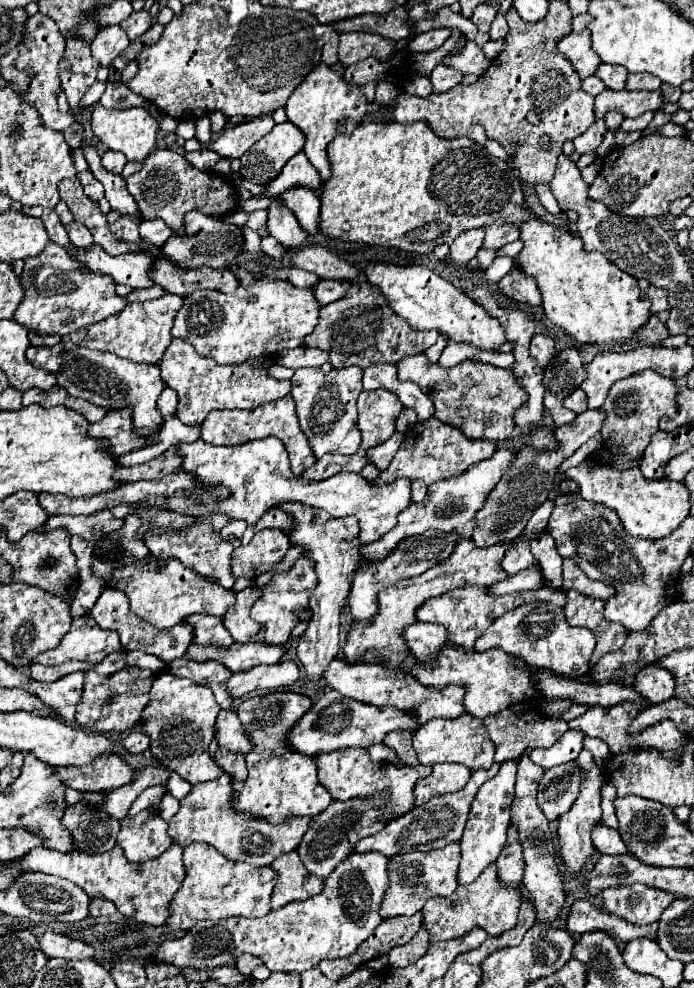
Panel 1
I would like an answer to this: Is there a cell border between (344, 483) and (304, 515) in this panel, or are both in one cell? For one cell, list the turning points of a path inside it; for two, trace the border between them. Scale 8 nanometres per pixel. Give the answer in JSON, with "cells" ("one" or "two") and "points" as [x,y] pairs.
{"cells":"two","points":[[280,505],[286,502],[301,502],[306,506],[326,511],[334,518],[356,517],[361,545]]}

